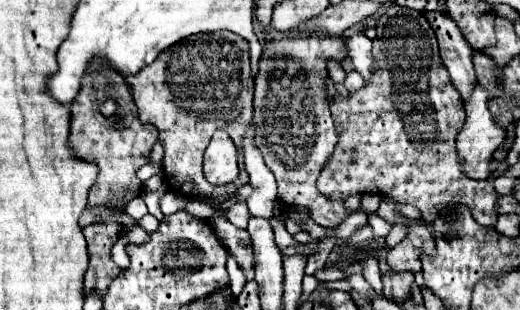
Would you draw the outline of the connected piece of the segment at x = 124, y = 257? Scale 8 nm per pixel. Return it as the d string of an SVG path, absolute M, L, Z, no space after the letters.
M122 235L122 237L120 237L120 243L116 243L114 249L112 249L112 257L114 257L114 263L116 263L116 265L124 265L124 267L130 265L130 257L128 257L128 253L126 253L126 245L128 245L126 235Z

